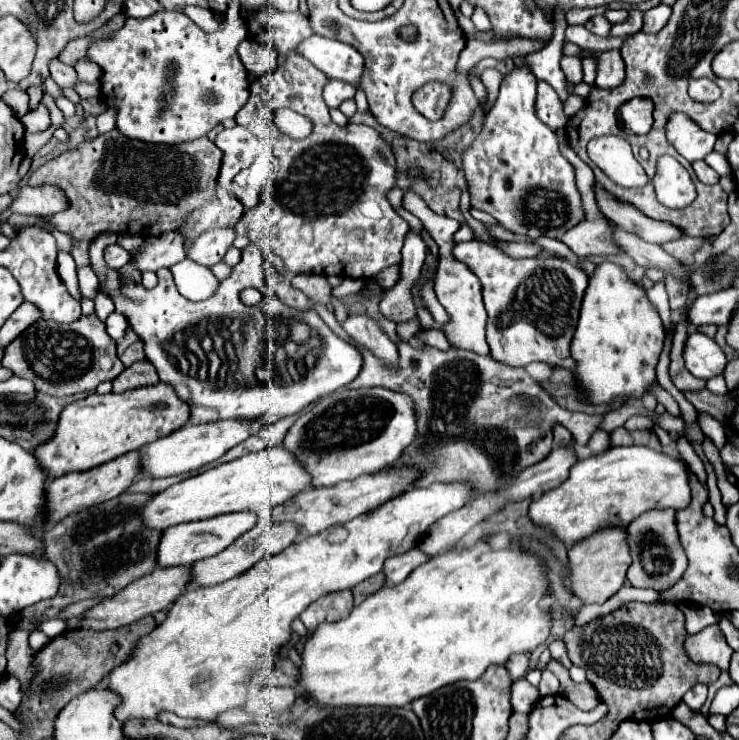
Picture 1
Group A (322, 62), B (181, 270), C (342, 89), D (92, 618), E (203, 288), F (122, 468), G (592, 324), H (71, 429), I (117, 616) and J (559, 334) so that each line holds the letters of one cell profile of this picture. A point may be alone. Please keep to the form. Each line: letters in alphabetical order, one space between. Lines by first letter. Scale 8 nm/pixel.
A
B E
C
D I
F
G
H
J

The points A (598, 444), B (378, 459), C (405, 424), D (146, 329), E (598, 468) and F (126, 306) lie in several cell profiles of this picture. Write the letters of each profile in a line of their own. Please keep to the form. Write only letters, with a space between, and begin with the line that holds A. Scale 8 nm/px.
A
B C
D F
E

